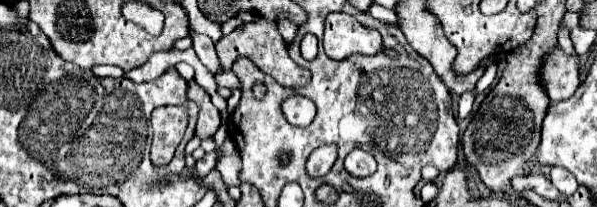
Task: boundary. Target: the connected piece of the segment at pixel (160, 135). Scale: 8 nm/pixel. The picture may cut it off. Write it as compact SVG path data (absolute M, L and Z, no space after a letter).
M158 107L152 111L152 161L156 165L166 165L172 161L178 143L184 137L188 125L186 107Z

